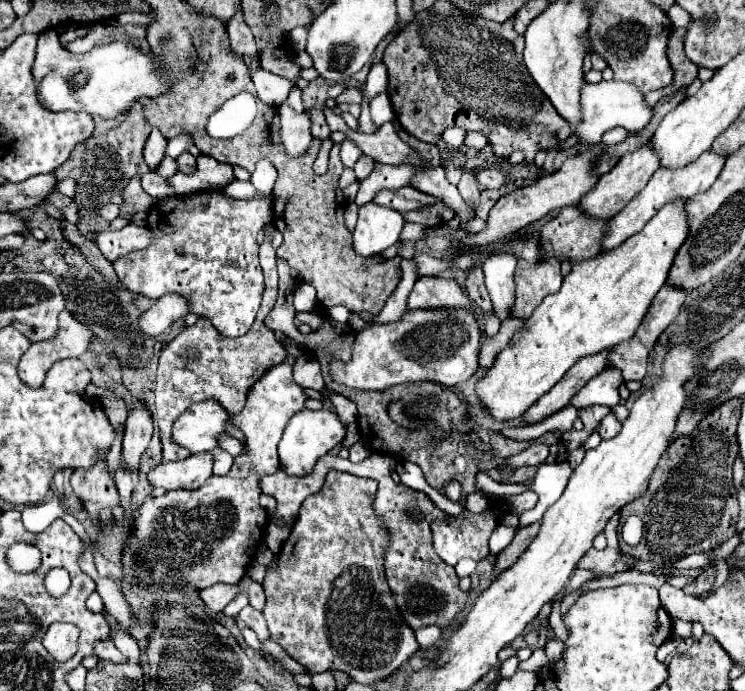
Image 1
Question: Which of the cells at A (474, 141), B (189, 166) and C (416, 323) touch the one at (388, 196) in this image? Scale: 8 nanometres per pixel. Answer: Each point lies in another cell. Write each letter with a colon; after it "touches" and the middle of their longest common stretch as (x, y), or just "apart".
A: apart
B: apart
C: apart

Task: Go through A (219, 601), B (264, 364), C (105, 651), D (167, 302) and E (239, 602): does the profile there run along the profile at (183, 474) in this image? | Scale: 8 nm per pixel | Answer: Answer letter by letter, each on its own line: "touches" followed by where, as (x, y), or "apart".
A: apart
B: touches (177, 459)
C: apart
D: apart
E: apart

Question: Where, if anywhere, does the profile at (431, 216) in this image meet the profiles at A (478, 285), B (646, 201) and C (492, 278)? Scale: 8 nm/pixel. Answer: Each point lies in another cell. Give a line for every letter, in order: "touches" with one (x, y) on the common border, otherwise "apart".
A: apart
B: apart
C: apart

